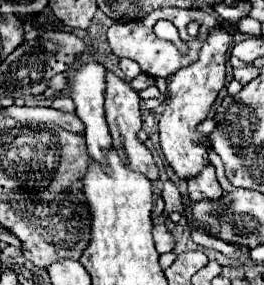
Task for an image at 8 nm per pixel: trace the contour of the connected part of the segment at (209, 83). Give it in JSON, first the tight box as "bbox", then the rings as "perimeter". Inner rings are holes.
{"bbox":[159,27,233,179],"perimeter":[[[213,27],[201,47],[199,59],[167,77],[167,95],[165,95],[167,107],[159,119],[159,141],[165,159],[181,179],[197,175],[203,167],[203,161],[207,159],[209,137],[199,135],[195,127],[207,117],[209,107],[213,105],[217,93],[225,85],[225,61],[231,45],[233,45],[233,33],[229,33],[223,27]]]}

